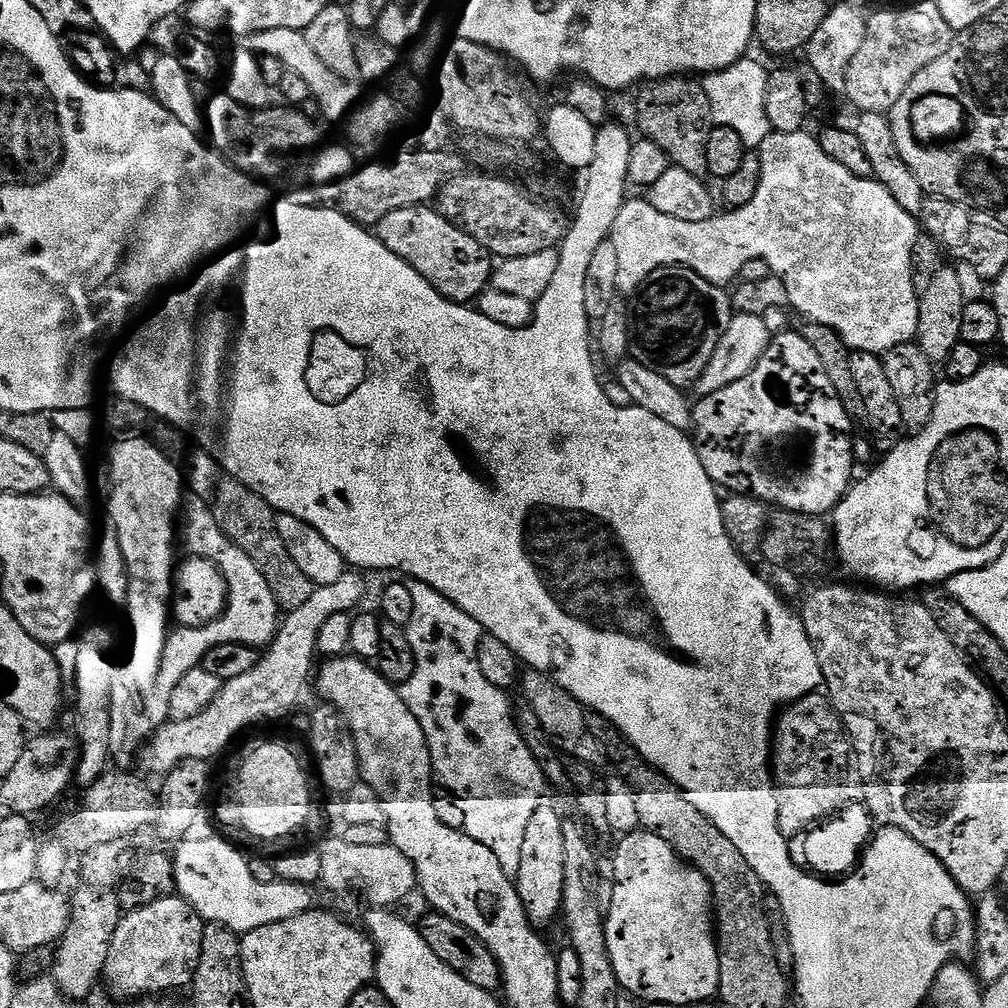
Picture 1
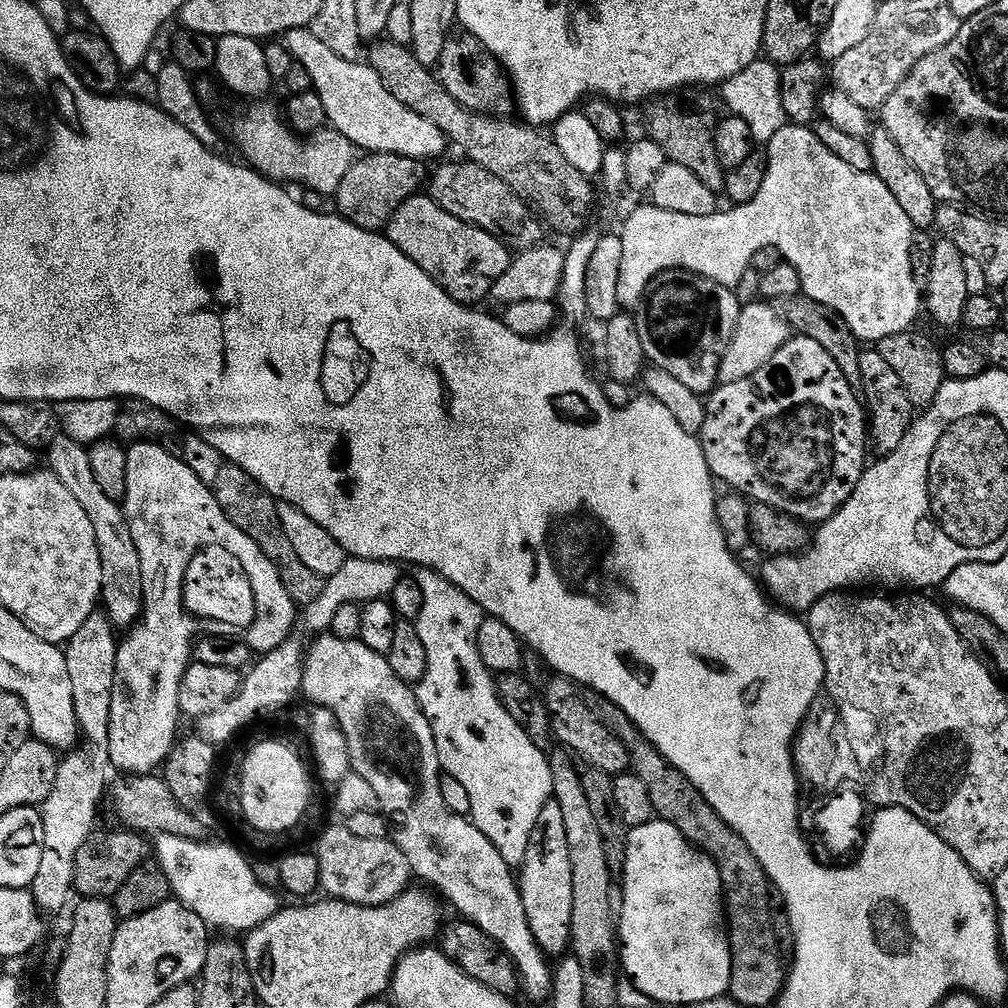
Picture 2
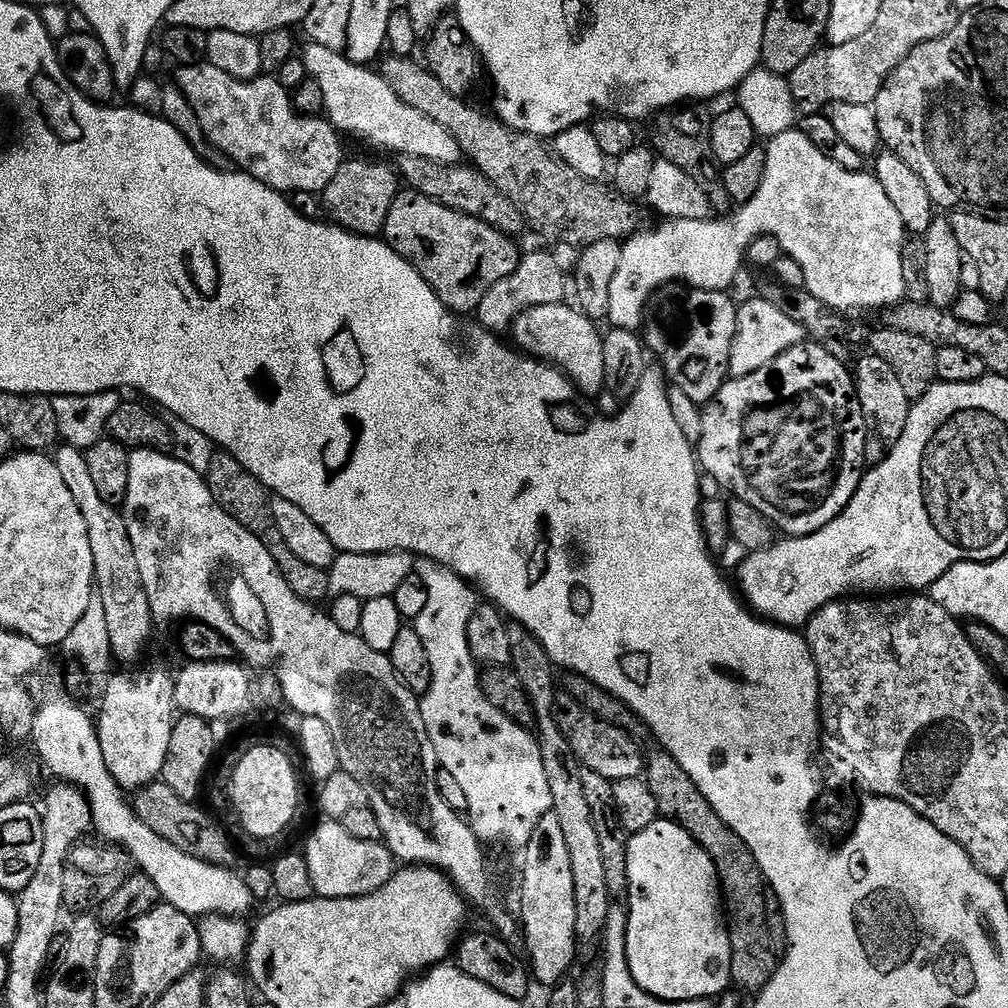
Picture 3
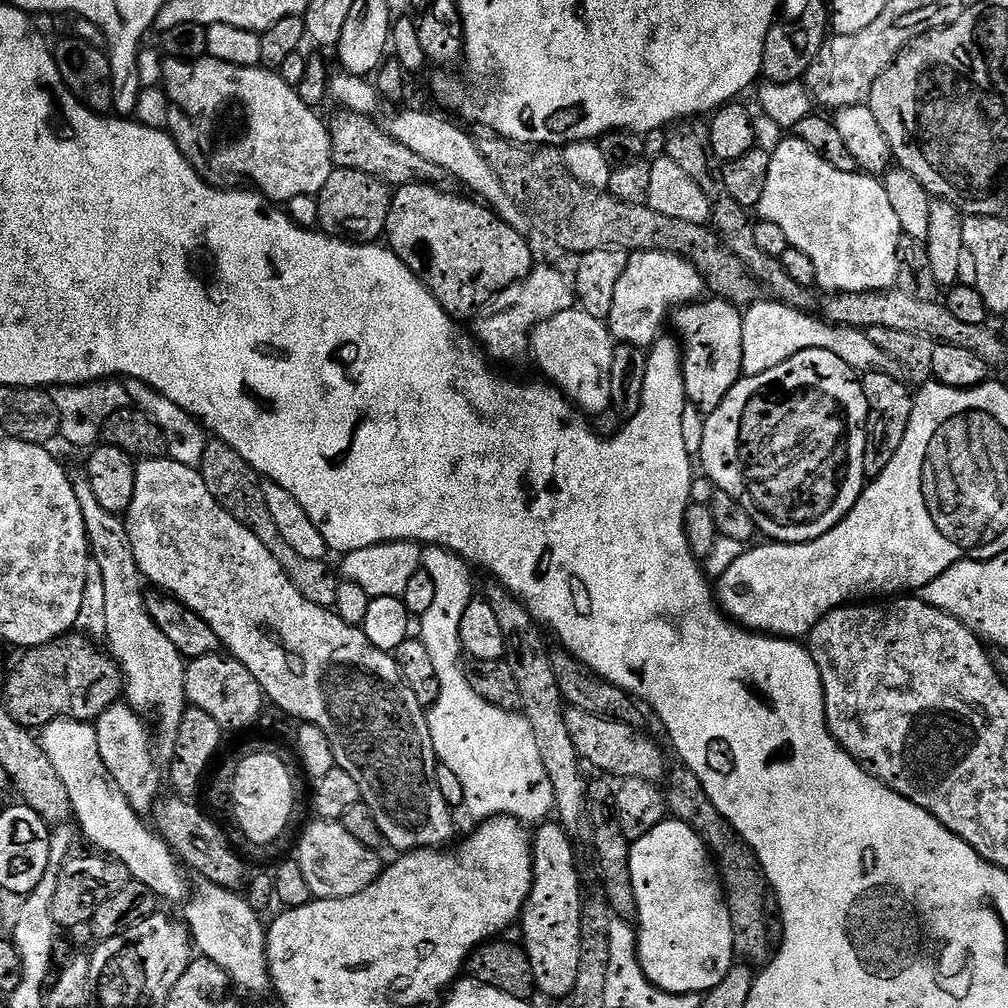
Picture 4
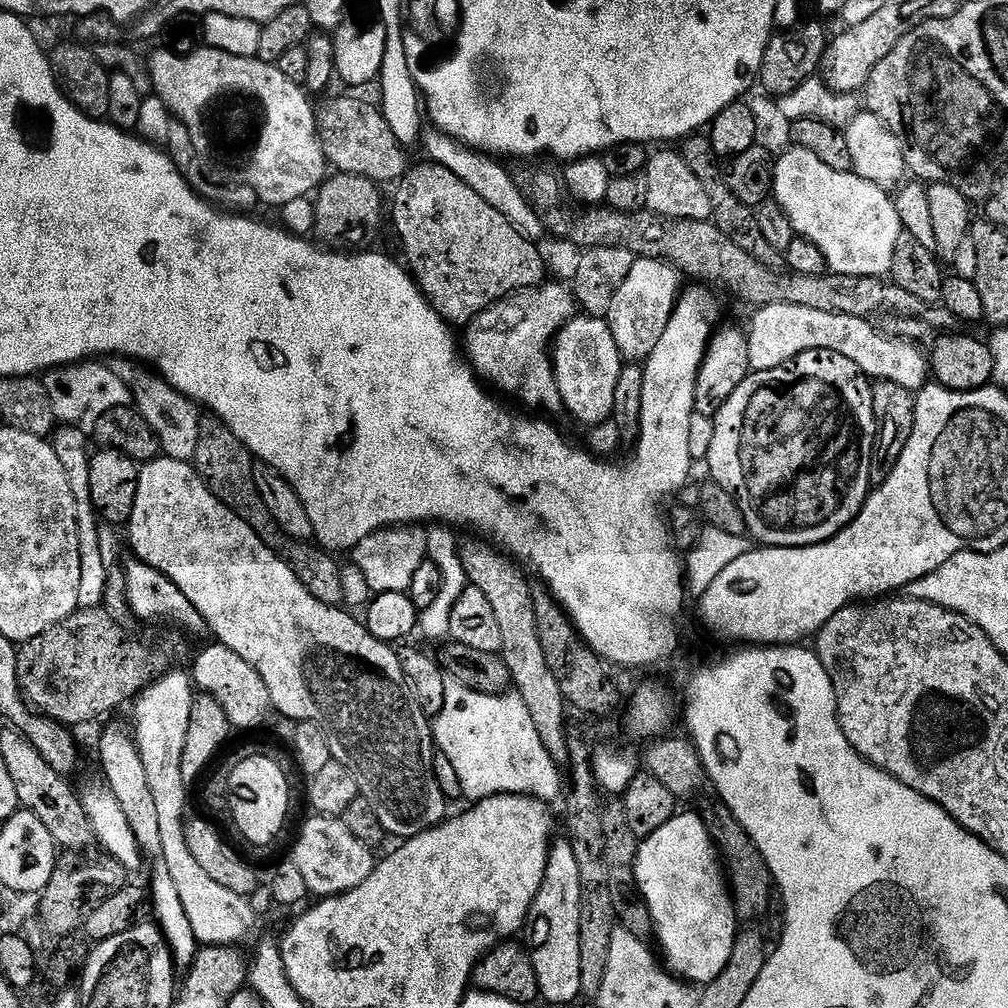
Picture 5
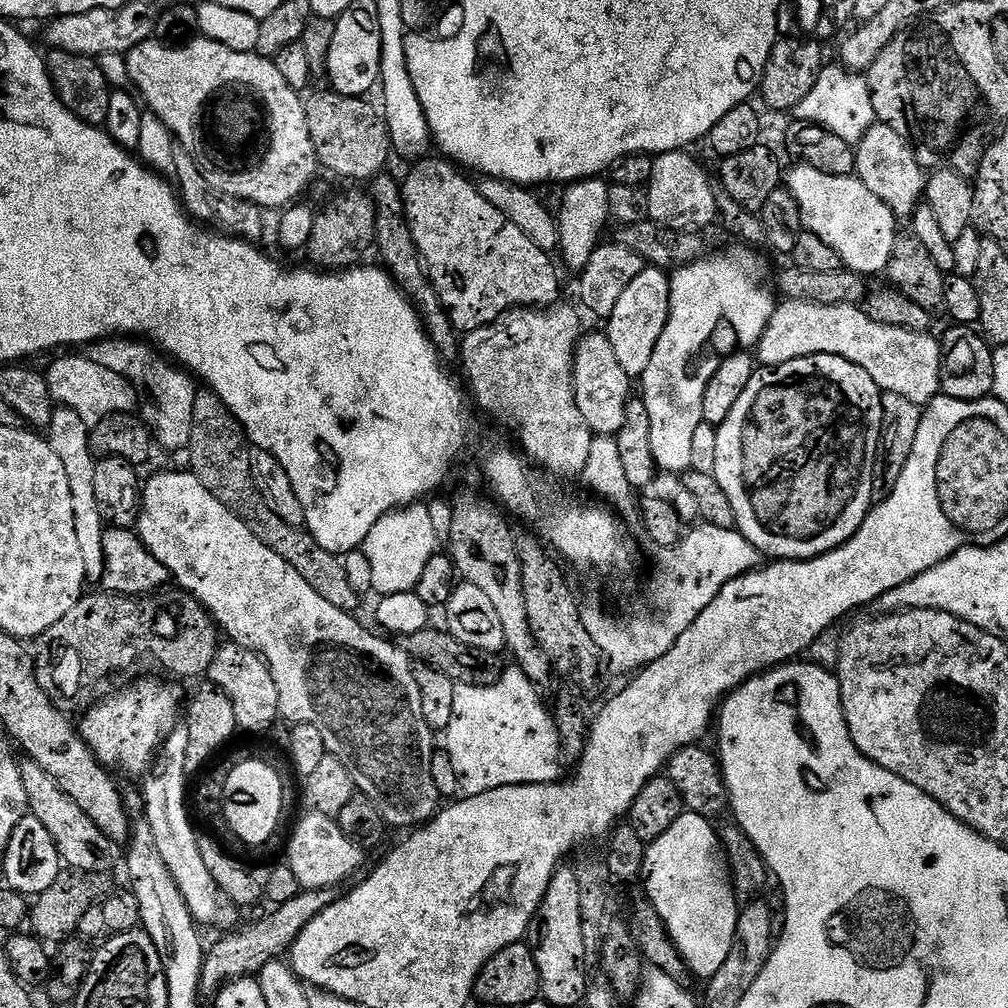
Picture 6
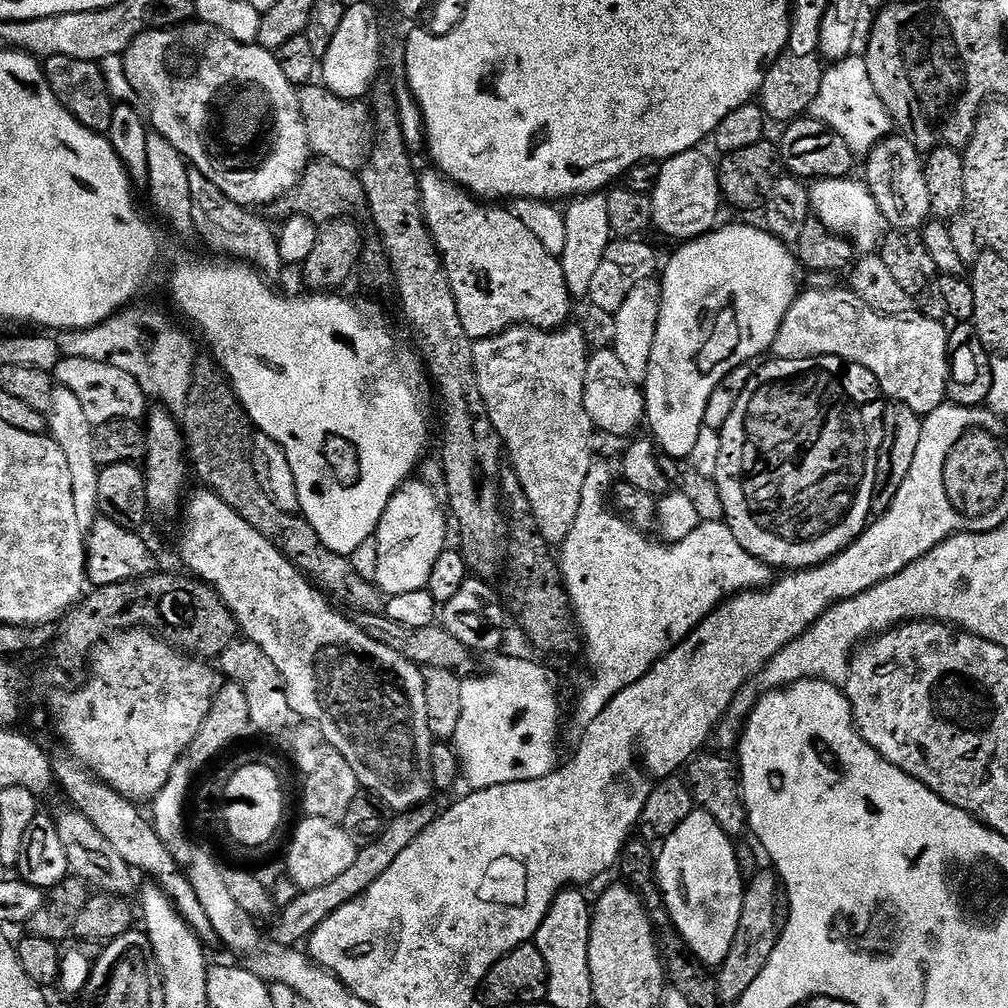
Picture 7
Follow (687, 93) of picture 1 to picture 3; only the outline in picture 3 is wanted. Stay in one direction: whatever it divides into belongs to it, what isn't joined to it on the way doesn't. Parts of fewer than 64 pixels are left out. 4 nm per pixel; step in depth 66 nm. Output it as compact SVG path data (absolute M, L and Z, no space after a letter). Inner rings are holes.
M670 110L659 113L654 120L654 142L652 142L657 155L671 165L678 166L686 171L694 182L698 183L713 213L718 216L727 215L733 209L733 202L726 193L722 172L713 154L711 145L710 126L712 125L711 113L702 110Z

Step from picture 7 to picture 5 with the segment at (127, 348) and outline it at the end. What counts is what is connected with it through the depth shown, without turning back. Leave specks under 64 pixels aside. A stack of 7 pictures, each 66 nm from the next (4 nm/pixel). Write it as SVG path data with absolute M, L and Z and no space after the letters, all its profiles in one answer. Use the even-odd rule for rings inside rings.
M116 358L111 361L110 366L114 374L118 374L122 382L126 382L136 411L142 414L142 418L146 418L146 422L150 422L154 434L160 439L161 453L169 460L191 461L195 457L200 437L202 412L198 405L174 390L174 386L163 380L159 372L149 370L143 363Z

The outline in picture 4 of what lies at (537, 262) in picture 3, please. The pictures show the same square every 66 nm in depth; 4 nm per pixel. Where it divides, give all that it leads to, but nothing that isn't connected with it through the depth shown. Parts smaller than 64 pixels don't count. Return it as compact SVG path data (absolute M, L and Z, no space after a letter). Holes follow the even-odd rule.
M544 264L533 267L532 273L502 290L474 317L474 336L481 348L493 361L520 360L529 355L528 338L533 328L544 320L562 314L577 303L573 285L556 268Z

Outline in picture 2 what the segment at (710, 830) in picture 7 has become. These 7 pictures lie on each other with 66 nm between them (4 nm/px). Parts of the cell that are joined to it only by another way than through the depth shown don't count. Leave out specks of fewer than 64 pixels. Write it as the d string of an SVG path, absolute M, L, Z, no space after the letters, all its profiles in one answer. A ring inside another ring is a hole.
M653 818L646 825L640 825L627 833L628 841L624 844L624 882L622 889L622 910L618 917L618 960L630 983L642 994L648 996L656 1004L689 1004L695 1006L700 1002L707 1002L719 996L729 995L728 987L732 977L732 947L728 941L726 927L726 909L724 907L724 887L722 878L718 874L718 866L695 844L691 844L685 836L674 826L671 820Z

